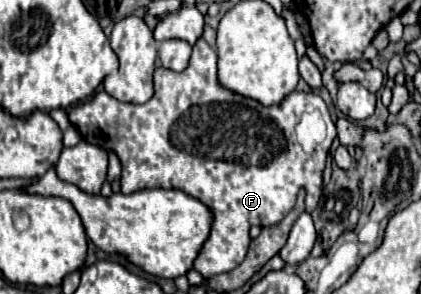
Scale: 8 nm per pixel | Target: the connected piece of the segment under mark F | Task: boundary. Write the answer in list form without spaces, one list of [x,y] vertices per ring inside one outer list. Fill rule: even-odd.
[[[203,38],[193,46],[191,62],[185,72],[173,72],[167,68],[155,70],[155,96],[147,104],[133,106],[115,100],[107,92],[97,92],[89,102],[77,104],[69,112],[69,120],[73,126],[77,126],[83,140],[117,152],[123,166],[123,194],[133,194],[145,188],[179,188],[211,210],[213,224],[209,238],[193,262],[193,268],[203,278],[237,268],[245,260],[249,248],[249,226],[273,226],[281,222],[283,216],[293,208],[295,194],[301,188],[307,190],[307,212],[313,212],[317,208],[323,192],[325,160],[337,136],[329,108],[315,92],[291,92],[281,104],[265,108],[257,100],[245,98],[221,86],[217,80],[217,54]],[[305,112],[319,112],[327,126],[325,140],[317,144],[313,152],[305,152],[295,138],[295,126]]]

